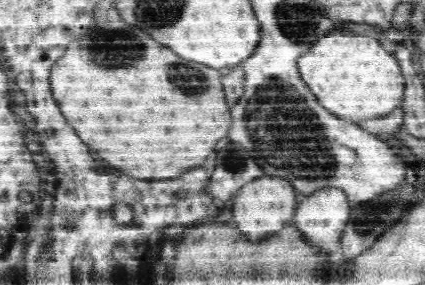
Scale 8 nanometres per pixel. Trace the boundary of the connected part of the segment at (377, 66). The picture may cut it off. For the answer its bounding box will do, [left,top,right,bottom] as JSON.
[298,29,406,122]

